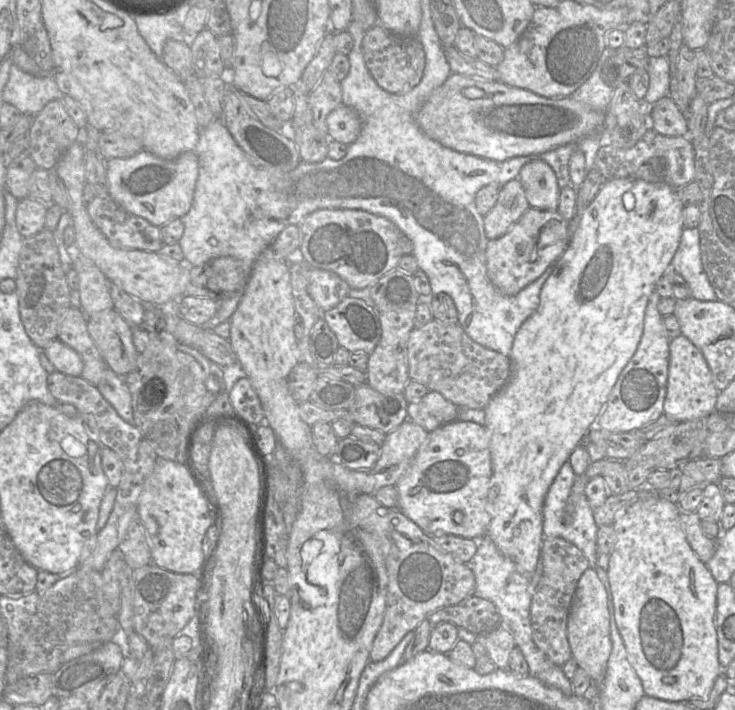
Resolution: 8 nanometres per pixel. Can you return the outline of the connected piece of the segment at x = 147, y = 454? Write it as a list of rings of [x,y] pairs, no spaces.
[[[61,372],[49,373],[47,385],[51,395],[60,403],[73,405],[81,418],[90,438],[100,446],[113,450],[123,463],[123,474],[116,488],[117,496],[114,507],[105,524],[98,531],[96,545],[92,552],[80,562],[78,568],[89,568],[101,572],[111,554],[118,549],[124,540],[129,525],[137,510],[138,499],[146,478],[154,469],[158,455],[152,444],[142,435],[137,427],[125,422],[116,410],[101,395],[97,387],[90,384],[81,376],[69,376]]]

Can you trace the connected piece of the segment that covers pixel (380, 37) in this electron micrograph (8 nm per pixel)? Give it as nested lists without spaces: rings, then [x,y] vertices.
[[[377,23],[365,31],[362,53],[372,77],[389,93],[405,93],[417,86],[422,79],[426,57],[417,37],[399,36]]]

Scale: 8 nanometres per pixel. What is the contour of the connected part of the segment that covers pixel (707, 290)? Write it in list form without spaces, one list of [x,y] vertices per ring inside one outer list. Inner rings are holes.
[[[697,227],[683,229],[679,247],[671,261],[671,265],[687,282],[691,297],[700,301],[718,300],[703,269]]]

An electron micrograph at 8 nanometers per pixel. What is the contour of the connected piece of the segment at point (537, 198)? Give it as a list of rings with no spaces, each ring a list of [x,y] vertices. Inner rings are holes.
[[[534,160],[525,164],[518,179],[530,207],[550,211],[558,209],[560,188],[554,171],[546,162]]]

